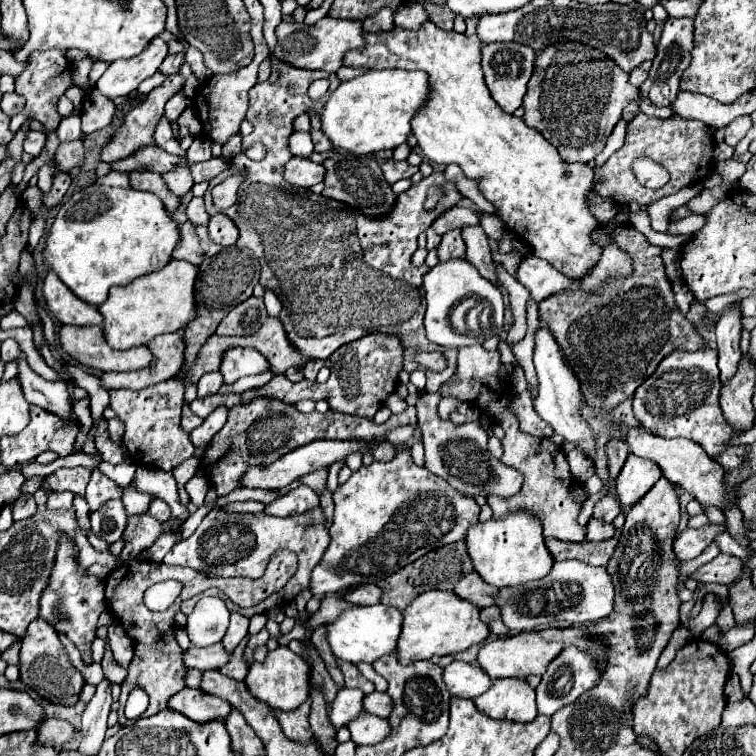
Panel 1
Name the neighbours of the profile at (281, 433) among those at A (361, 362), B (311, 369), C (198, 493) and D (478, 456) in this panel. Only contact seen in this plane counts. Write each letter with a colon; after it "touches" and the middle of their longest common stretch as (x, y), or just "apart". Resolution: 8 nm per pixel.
A: touches (263, 396)
B: apart
C: touches (207, 479)
D: touches (416, 414)

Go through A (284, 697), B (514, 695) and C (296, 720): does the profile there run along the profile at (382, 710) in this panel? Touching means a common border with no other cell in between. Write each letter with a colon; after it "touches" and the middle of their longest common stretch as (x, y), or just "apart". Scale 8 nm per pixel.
A: apart
B: apart
C: apart

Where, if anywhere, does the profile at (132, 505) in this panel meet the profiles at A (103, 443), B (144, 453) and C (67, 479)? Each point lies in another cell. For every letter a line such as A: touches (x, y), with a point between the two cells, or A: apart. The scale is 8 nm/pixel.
A: apart
B: apart
C: apart

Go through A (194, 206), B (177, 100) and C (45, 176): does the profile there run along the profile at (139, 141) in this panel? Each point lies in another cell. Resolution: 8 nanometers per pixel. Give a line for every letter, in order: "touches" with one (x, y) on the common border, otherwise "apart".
A: apart
B: touches (168, 99)
C: apart

